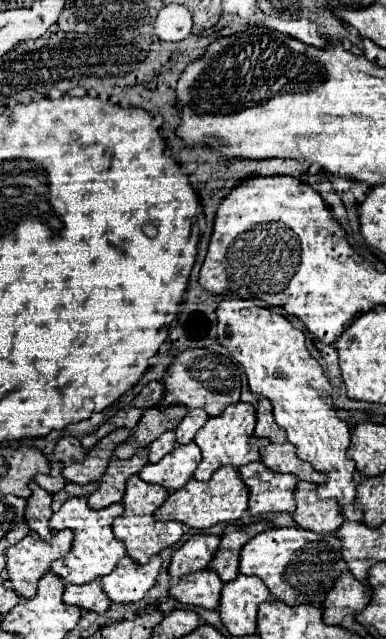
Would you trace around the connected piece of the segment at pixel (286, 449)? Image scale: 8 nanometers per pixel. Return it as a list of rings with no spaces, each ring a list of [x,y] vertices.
[[[270,442],[264,448],[260,448],[260,456],[262,456],[262,462],[274,472],[296,474],[300,480],[308,480],[314,484],[322,484],[328,478],[328,474],[314,470],[310,462],[300,460],[296,454],[296,448],[290,442],[284,442],[284,444]]]

